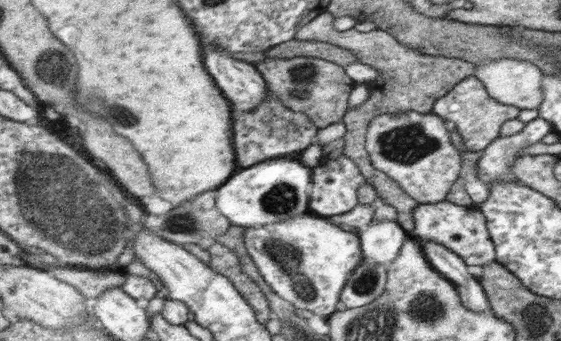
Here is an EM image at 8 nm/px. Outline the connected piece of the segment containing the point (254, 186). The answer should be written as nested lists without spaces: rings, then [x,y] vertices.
[[[277,156],[241,168],[223,187],[215,191],[215,205],[229,226],[248,230],[270,226],[310,212],[309,198],[312,193],[313,169],[300,160]]]

